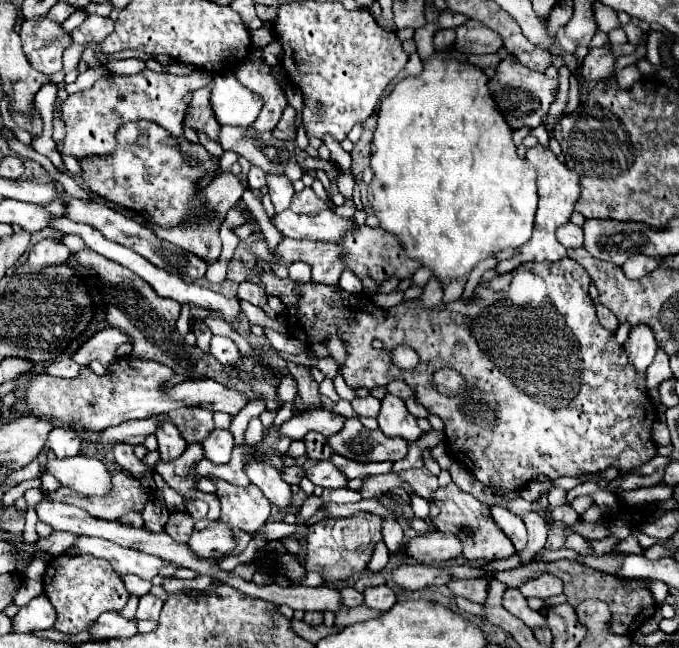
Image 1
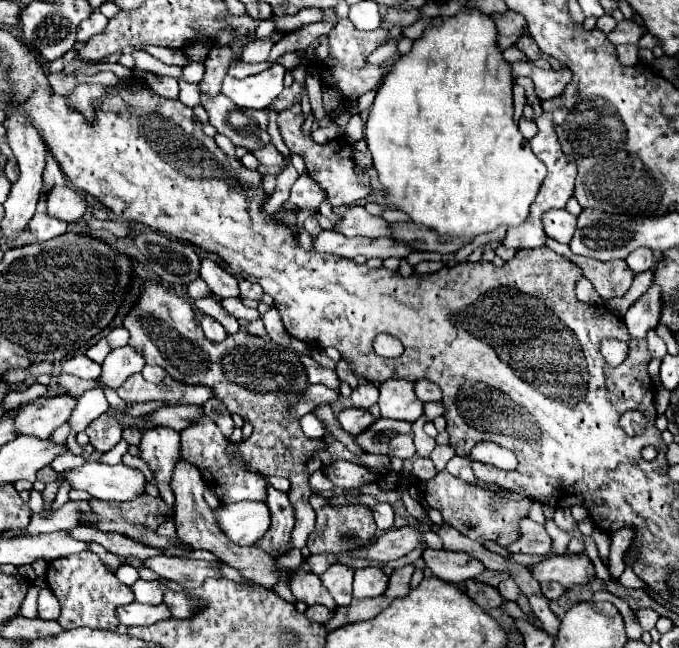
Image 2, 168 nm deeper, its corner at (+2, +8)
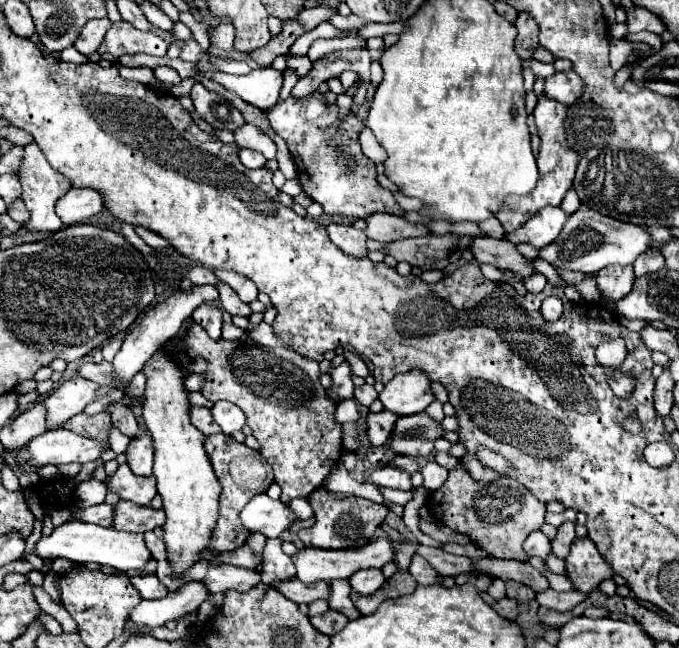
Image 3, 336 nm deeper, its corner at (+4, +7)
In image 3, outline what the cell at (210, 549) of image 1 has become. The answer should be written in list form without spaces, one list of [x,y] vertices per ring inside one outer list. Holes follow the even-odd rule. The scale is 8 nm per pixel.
[[[269,495],[253,497],[241,511],[241,523],[251,533],[263,533],[269,539],[279,537],[299,517],[283,501],[273,501]]]

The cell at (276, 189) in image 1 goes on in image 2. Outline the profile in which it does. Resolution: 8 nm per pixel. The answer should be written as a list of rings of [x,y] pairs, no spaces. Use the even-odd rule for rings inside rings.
[[[267,144],[259,150],[253,152],[255,158],[259,160],[259,164],[267,164],[267,166],[281,166],[285,168],[285,156],[281,152],[277,152],[277,148],[273,144]]]

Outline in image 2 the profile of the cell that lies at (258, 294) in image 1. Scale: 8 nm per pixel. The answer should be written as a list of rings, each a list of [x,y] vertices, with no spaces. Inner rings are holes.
[[[249,280],[239,282],[239,290],[241,290],[243,298],[251,298],[251,300],[261,300],[261,296],[263,296],[263,288],[259,284],[249,282]]]

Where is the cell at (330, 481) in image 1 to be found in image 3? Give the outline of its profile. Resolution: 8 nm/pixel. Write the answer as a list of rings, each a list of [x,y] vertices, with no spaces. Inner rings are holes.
[[[387,465],[387,467],[381,467],[381,469],[373,471],[371,479],[379,487],[391,487],[391,489],[403,489],[403,491],[413,489],[411,475],[407,471],[403,471],[403,469],[393,467],[393,465]]]

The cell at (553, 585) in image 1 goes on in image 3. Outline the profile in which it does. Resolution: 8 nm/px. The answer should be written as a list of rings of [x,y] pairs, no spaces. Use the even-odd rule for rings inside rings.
[[[577,537],[571,543],[571,553],[567,557],[567,577],[577,591],[591,593],[601,581],[611,579],[613,575],[615,573],[611,565],[601,557],[589,537]]]

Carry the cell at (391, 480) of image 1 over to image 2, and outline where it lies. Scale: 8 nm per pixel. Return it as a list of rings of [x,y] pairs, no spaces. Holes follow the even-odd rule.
[[[447,470],[439,472],[433,480],[425,482],[425,500],[431,508],[441,510],[443,522],[451,524],[461,534],[465,534],[471,540],[481,542],[481,544],[497,542],[499,546],[509,546],[513,540],[519,538],[517,520],[527,516],[529,506],[531,506],[529,500],[513,502],[505,496],[491,496],[489,492],[451,476]]]

